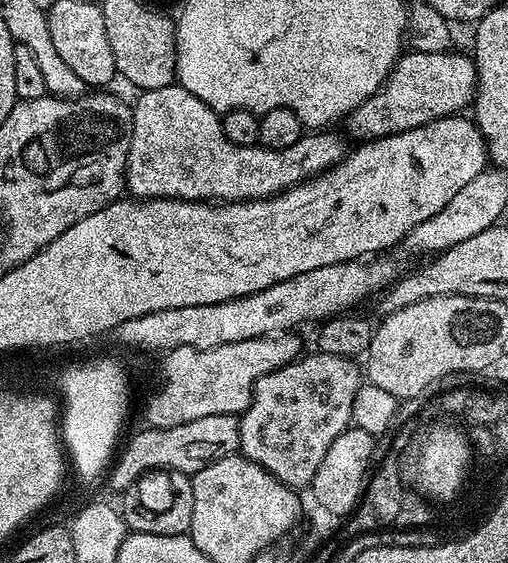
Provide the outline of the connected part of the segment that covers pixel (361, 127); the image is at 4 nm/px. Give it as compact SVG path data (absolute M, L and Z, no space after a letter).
M412 51L402 52L401 56L397 58L396 65L393 66L393 70L390 71L389 77L385 81L384 85L377 90L375 95L371 95L363 103L359 103L359 107L354 109L352 113L349 114L347 118L347 124L349 124L350 138L361 137L357 139L372 139L375 137L390 137L396 133L402 133L403 131L411 131L415 127L423 127L427 123L432 121L438 121L444 117L452 117L454 115L460 114L462 111L468 110L470 108L471 102L477 92L477 67L472 58L472 56L466 55L465 57L458 51L450 51L447 53L415 53Z

